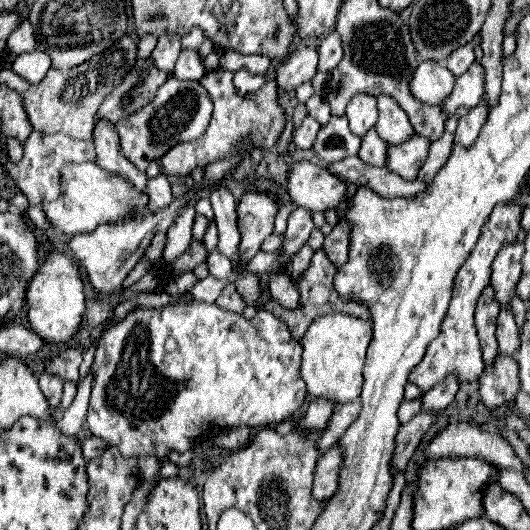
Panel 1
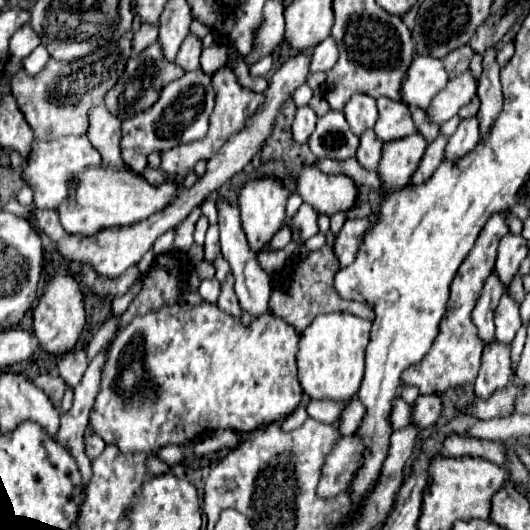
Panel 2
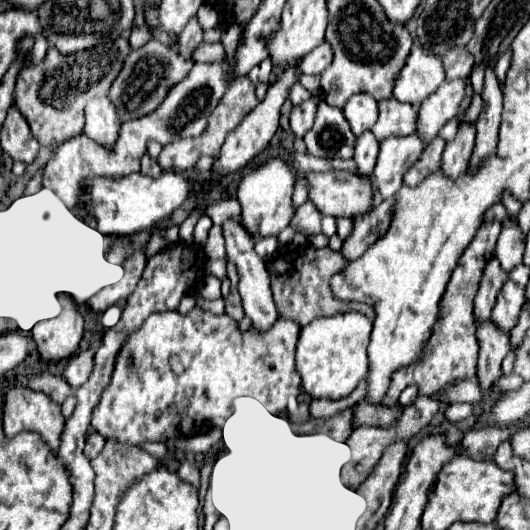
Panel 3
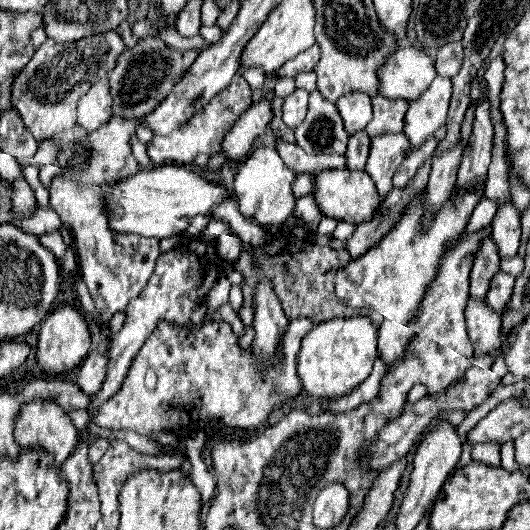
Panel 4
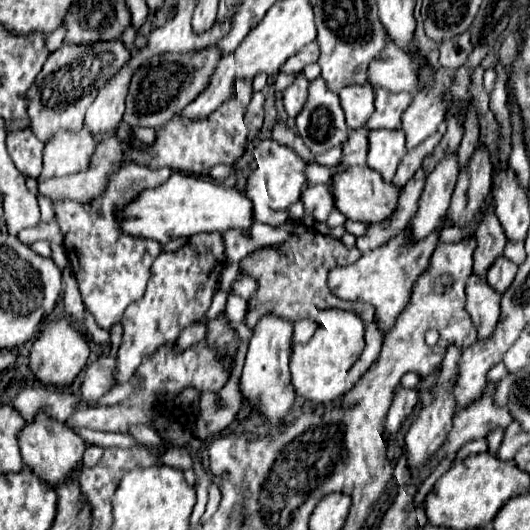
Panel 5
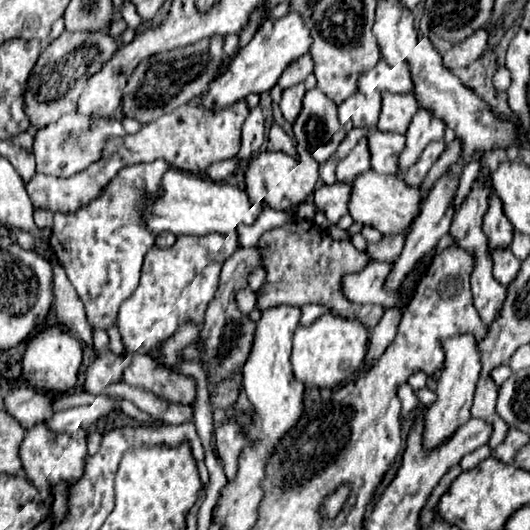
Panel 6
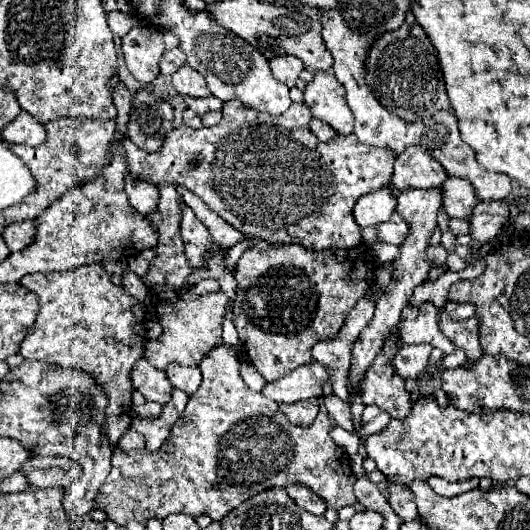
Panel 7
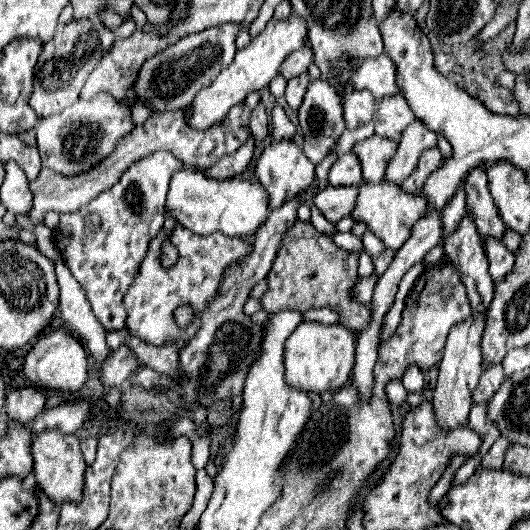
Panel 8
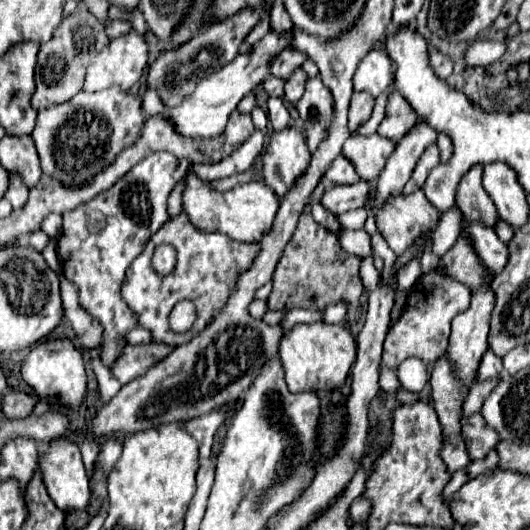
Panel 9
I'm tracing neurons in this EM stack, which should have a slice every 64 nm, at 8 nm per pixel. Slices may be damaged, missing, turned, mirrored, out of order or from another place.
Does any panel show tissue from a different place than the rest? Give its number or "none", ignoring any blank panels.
7

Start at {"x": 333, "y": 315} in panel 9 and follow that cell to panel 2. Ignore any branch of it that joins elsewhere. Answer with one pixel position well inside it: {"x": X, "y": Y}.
{"x": 179, "y": 372}

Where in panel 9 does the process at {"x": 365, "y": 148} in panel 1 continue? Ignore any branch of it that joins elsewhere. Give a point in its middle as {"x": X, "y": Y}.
{"x": 343, "y": 172}

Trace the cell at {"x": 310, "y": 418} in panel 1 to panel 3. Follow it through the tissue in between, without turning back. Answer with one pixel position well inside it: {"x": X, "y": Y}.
{"x": 320, "y": 408}

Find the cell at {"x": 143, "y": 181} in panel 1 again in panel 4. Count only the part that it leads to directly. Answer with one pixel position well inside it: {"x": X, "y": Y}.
{"x": 95, "y": 109}

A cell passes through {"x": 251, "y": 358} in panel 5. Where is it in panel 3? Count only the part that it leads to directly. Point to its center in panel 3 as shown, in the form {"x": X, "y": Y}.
{"x": 254, "y": 287}

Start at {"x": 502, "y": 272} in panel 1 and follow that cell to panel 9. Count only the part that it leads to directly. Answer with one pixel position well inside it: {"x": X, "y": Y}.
{"x": 501, "y": 181}

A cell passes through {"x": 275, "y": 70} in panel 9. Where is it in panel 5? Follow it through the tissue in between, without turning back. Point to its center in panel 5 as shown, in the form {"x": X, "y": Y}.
{"x": 307, "y": 56}

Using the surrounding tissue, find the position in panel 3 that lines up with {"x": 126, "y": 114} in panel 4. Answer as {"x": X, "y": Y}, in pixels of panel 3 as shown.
{"x": 132, "y": 117}

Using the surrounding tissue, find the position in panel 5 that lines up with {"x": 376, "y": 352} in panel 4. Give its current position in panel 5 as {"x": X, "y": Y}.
{"x": 367, "y": 341}

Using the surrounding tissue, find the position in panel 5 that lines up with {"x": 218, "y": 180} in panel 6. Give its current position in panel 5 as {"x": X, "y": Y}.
{"x": 225, "y": 183}

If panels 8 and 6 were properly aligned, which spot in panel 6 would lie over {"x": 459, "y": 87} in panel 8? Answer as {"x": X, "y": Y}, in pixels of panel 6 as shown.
{"x": 463, "y": 82}

